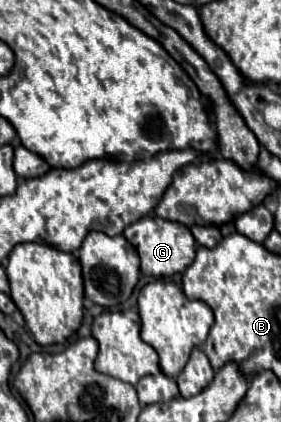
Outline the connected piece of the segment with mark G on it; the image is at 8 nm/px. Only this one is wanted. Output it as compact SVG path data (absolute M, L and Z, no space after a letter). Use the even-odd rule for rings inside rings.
M143 216L141 220L129 224L123 230L123 236L129 244L135 246L139 258L141 258L141 272L145 276L173 276L179 272L185 272L185 268L193 262L195 256L195 240L183 224L169 224L169 220L157 220L157 216Z

